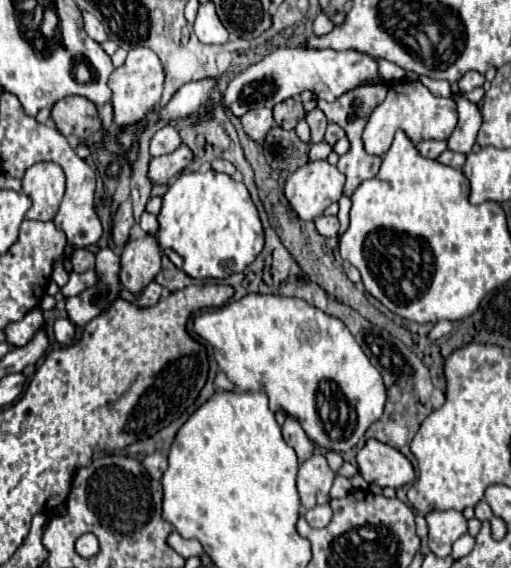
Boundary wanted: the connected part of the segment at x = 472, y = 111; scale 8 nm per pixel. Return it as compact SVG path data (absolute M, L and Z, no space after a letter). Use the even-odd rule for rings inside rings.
M458 99L456 103L458 103L458 125L448 137L448 149L454 153L468 155L476 143L476 135L482 125L482 117L480 117L478 105L466 99Z

